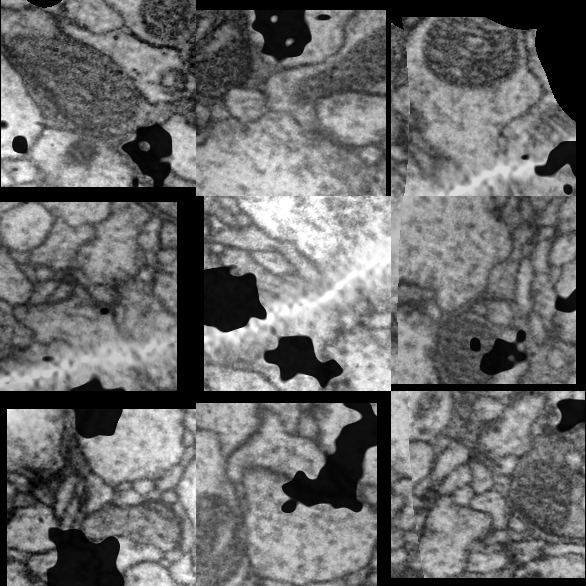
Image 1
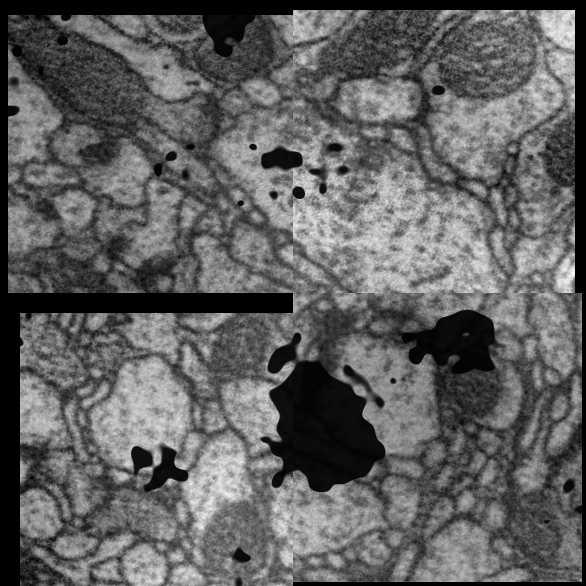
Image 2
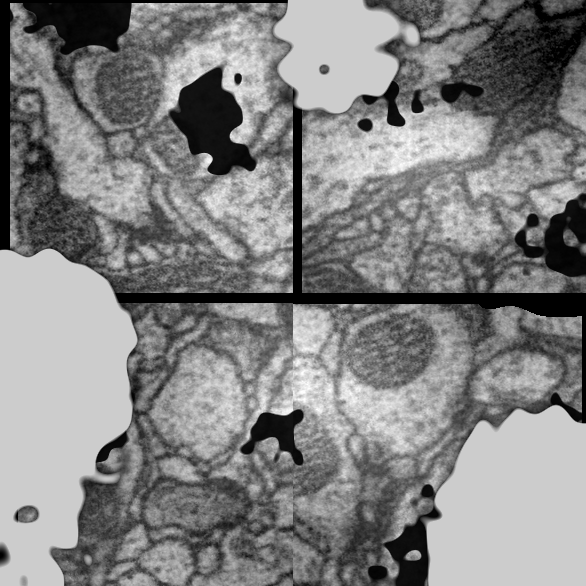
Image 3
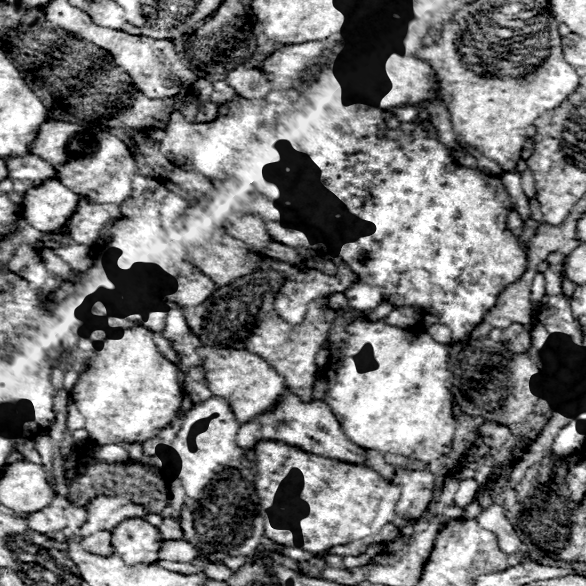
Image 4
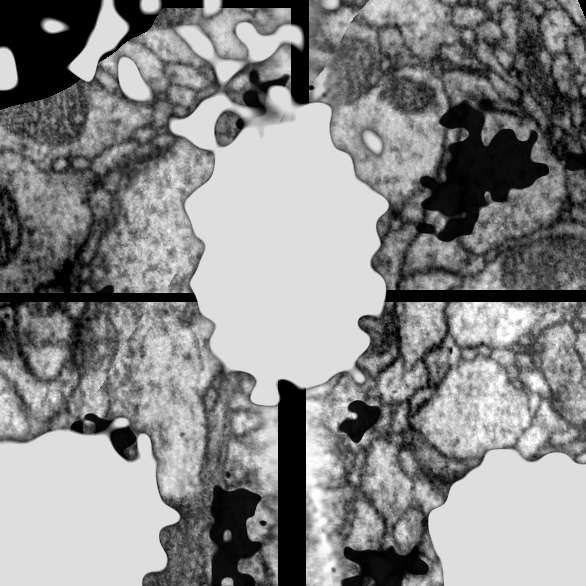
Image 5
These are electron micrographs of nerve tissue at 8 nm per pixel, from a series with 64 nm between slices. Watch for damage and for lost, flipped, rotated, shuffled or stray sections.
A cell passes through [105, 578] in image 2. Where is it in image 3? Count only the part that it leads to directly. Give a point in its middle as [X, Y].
[207, 560]

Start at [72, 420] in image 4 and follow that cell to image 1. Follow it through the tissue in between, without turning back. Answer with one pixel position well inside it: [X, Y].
[66, 491]

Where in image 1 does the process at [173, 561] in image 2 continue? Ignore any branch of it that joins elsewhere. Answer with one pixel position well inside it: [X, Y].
[182, 571]

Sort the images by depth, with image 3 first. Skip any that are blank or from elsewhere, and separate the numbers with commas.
3, 5, 1, 4, 2

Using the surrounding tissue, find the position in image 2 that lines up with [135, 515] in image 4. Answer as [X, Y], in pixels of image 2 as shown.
[146, 543]

